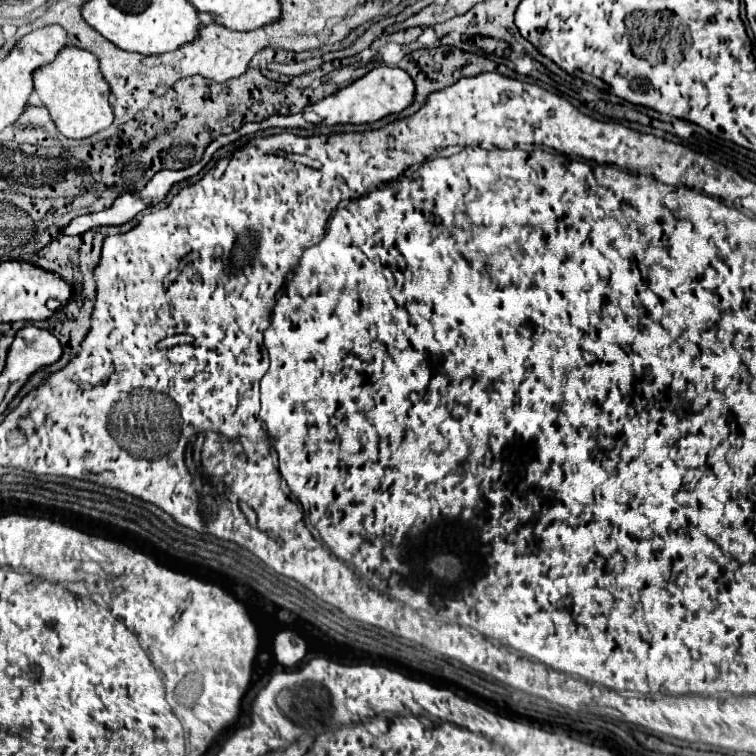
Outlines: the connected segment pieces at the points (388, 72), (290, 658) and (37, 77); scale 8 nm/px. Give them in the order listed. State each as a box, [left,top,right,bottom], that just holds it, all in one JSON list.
[[311,66,415,126],[273,630,307,668],[33,46,113,140]]

